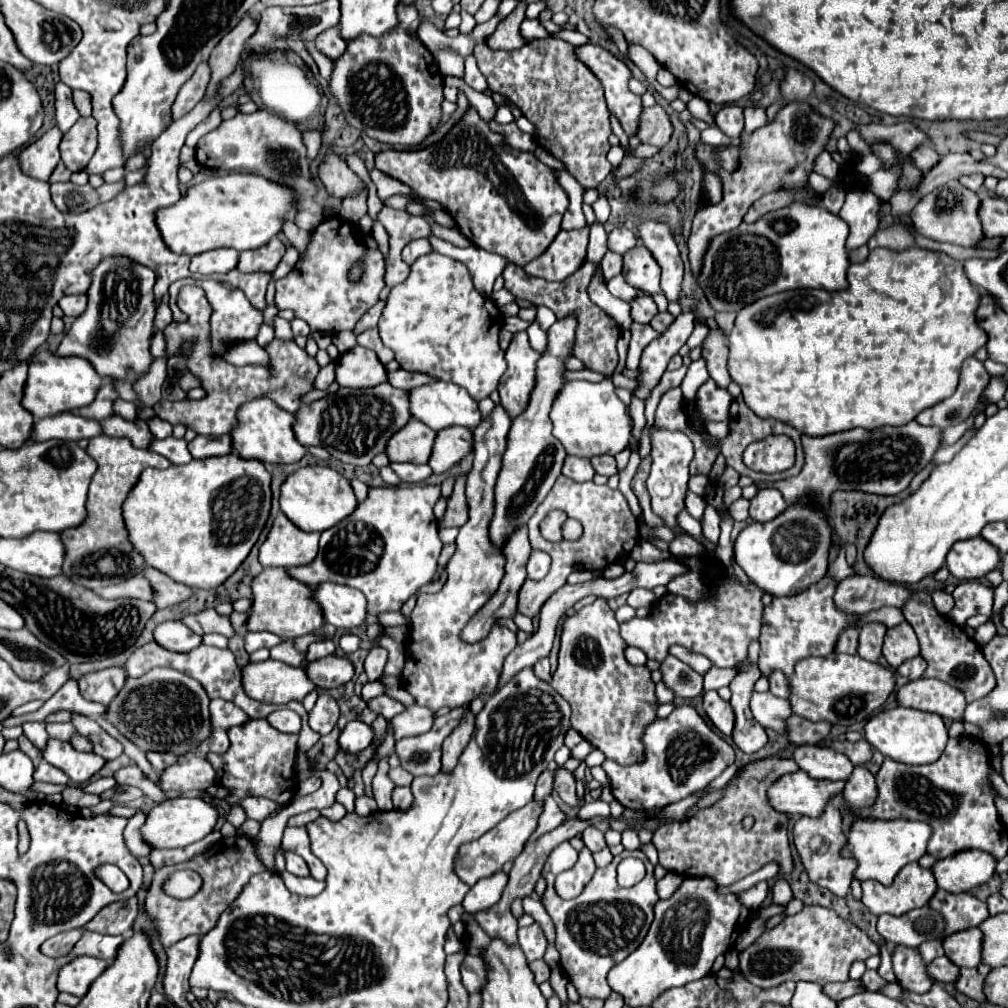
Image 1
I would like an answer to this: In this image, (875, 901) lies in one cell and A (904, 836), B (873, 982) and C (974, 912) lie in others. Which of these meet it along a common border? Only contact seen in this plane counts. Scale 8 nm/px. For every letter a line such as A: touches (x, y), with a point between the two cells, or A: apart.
A: touches (893, 879)
B: apart
C: touches (932, 896)

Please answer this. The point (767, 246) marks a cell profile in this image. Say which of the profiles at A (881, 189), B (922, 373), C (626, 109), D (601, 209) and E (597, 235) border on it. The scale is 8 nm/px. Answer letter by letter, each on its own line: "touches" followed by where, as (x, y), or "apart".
A: apart
B: touches (802, 288)
C: apart
D: apart
E: apart

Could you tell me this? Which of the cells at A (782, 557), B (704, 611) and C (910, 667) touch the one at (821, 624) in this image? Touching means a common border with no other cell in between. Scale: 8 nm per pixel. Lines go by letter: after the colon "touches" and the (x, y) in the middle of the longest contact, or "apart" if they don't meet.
A: touches (803, 589)
B: touches (761, 616)
C: apart

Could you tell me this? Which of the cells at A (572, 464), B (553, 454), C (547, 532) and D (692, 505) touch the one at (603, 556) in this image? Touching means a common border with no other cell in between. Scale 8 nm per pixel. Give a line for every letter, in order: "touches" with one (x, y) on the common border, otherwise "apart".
A: touches (574, 480)
B: touches (544, 498)
C: touches (542, 520)
D: apart

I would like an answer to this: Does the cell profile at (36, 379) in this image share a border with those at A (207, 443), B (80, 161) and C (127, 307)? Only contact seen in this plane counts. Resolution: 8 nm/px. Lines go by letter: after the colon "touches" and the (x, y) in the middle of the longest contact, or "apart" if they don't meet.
A: apart
B: apart
C: touches (84, 359)

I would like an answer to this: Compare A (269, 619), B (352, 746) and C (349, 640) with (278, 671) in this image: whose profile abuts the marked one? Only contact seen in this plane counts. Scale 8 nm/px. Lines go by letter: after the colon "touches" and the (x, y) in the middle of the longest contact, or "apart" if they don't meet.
A: apart
B: apart
C: apart

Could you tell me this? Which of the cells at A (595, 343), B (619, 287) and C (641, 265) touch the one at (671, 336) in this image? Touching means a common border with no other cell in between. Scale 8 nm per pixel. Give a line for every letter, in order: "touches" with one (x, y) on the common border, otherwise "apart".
A: apart
B: apart
C: apart

